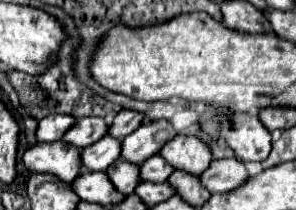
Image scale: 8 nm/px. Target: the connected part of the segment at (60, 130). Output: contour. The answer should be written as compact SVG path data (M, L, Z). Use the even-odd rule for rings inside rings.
M47 115L45 119L39 121L39 129L37 129L37 139L39 141L59 141L73 125L77 123L77 119L73 115Z

